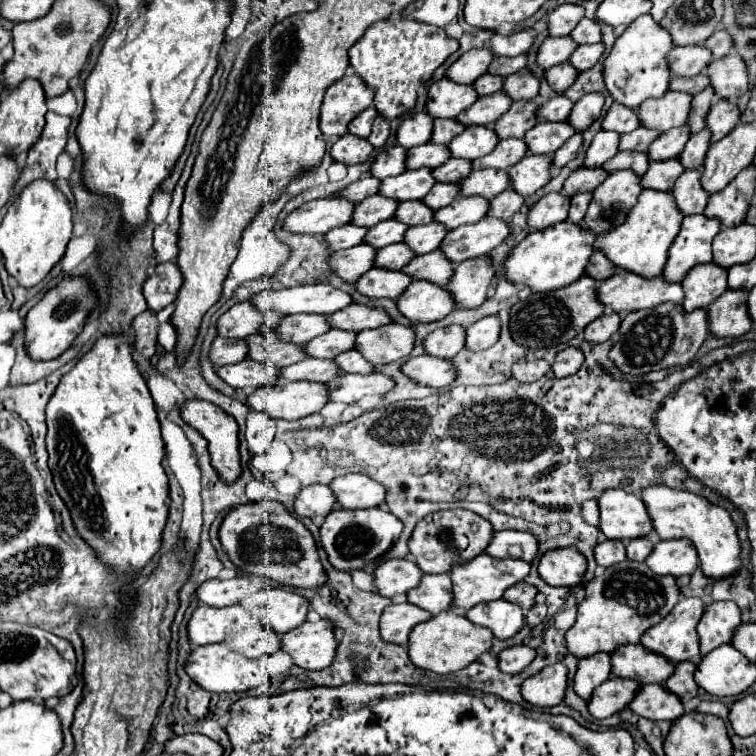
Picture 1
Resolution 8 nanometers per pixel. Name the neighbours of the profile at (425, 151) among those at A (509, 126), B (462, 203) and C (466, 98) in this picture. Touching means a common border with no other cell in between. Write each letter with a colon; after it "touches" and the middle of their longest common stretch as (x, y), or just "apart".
A: apart
B: apart
C: apart

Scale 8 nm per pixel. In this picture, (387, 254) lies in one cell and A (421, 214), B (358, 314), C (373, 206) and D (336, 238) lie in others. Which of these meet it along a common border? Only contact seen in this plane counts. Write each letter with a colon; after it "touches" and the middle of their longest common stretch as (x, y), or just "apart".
A: apart
B: apart
C: apart
D: apart

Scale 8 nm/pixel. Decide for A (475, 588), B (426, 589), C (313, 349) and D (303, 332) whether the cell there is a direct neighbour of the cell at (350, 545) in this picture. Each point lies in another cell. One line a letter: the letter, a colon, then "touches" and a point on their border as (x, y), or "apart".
A: apart
B: apart
C: apart
D: apart

